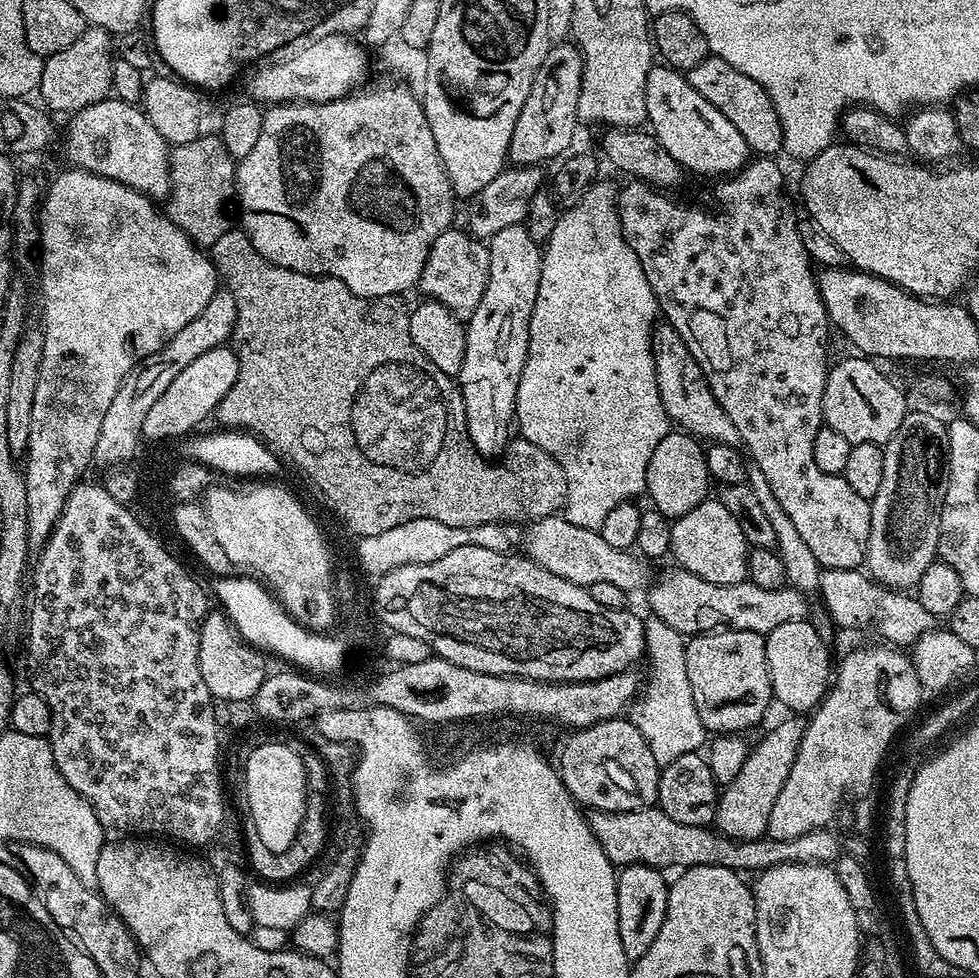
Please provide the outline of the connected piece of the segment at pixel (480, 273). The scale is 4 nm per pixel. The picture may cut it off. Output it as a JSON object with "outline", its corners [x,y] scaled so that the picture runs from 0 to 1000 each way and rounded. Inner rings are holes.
{"outline":[[[466,231],[458,233],[451,239],[447,239],[447,243],[443,243],[435,268],[431,272],[427,294],[428,298],[433,298],[432,302],[436,306],[451,309],[451,313],[459,315],[468,326],[477,329],[484,321],[484,317],[488,317],[488,309],[492,309],[492,301],[496,297],[496,288],[498,287],[501,268],[495,246],[487,245],[477,236],[471,235],[469,237],[468,233]]]}

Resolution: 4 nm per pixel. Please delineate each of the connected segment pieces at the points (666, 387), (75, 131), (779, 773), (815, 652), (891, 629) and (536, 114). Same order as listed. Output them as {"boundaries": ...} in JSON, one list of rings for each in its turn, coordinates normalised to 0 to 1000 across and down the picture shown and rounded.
{"boundaries":[[[[674,329],[667,334],[665,354],[669,366],[669,389],[683,428],[694,439],[716,451],[755,457],[754,440],[724,399],[719,381],[686,331]]],[[[111,100],[80,112],[70,123],[74,124],[69,132],[63,135],[63,147],[65,143],[65,151],[77,171],[125,186],[125,190],[141,194],[156,207],[171,206],[176,195],[172,173],[174,148],[153,129],[149,117],[140,107]]],[[[805,734],[784,748],[773,761],[767,762],[764,775],[754,787],[754,796],[739,803],[731,819],[730,850],[748,859],[775,859],[787,845],[787,831],[791,820],[799,809],[803,794],[811,783],[811,775],[815,775],[815,763],[819,763],[822,737],[817,734]]],[[[828,633],[800,636],[780,650],[782,677],[789,698],[792,719],[806,724],[806,729],[828,729],[846,710],[852,691],[852,675],[846,668],[847,660],[837,650],[835,639]]],[[[843,581],[838,586],[836,609],[842,612],[846,631],[857,643],[880,642],[887,638],[897,642],[898,648],[913,661],[930,661],[938,651],[951,646],[957,631],[950,628],[940,613],[923,603],[904,601],[892,595],[882,584],[873,581]]],[[[565,44],[561,48],[558,59],[545,80],[545,88],[541,88],[541,96],[537,96],[533,117],[529,117],[529,125],[525,125],[525,137],[521,137],[519,163],[524,169],[556,170],[559,164],[567,165],[585,150],[583,147],[590,130],[588,118],[590,117],[590,96],[594,92],[597,64],[592,50],[587,44],[579,44]]]]}

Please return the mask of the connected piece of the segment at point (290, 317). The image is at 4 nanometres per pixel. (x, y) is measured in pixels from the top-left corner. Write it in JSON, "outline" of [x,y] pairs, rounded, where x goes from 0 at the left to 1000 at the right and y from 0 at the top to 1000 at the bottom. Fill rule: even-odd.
{"outline":[[[237,231],[215,256],[217,271],[221,274],[222,283],[235,301],[239,301],[239,313],[243,313],[241,332],[237,338],[236,355],[243,366],[243,387],[239,395],[227,407],[219,422],[230,439],[248,440],[265,447],[279,462],[293,469],[308,486],[331,506],[335,519],[367,550],[378,546],[390,546],[402,538],[411,538],[411,534],[419,534],[423,530],[443,530],[456,538],[479,540],[493,536],[532,536],[538,538],[544,532],[553,532],[559,528],[567,528],[579,516],[580,490],[570,476],[570,472],[554,456],[545,456],[545,452],[527,448],[520,453],[510,472],[487,462],[476,436],[476,419],[474,408],[470,402],[470,394],[461,384],[454,384],[427,354],[423,354],[423,346],[419,346],[418,316],[413,315],[409,303],[387,303],[374,305],[362,301],[358,292],[353,292],[345,284],[336,282],[318,282],[304,276],[292,276],[288,272],[280,272],[255,247],[255,243],[244,232]]]}

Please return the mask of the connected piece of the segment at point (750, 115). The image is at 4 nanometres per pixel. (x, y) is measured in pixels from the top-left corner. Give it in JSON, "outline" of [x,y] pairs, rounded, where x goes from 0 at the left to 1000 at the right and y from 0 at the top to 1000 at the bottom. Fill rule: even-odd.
{"outline":[[[723,56],[713,67],[709,67],[702,75],[705,88],[729,108],[729,112],[735,113],[745,125],[750,125],[762,141],[765,152],[769,156],[775,157],[780,162],[789,162],[796,156],[801,150],[799,141],[799,125],[795,121],[795,115],[791,112],[791,104],[787,104],[787,96],[770,80],[765,80],[758,76],[758,72],[750,72],[746,63],[729,56]]]}

